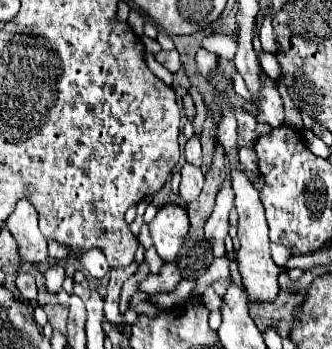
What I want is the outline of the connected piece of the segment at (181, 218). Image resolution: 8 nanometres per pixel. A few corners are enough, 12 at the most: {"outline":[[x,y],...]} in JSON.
{"outline":[[179,204],[161,206],[149,232],[157,254],[175,262],[189,232]]}

